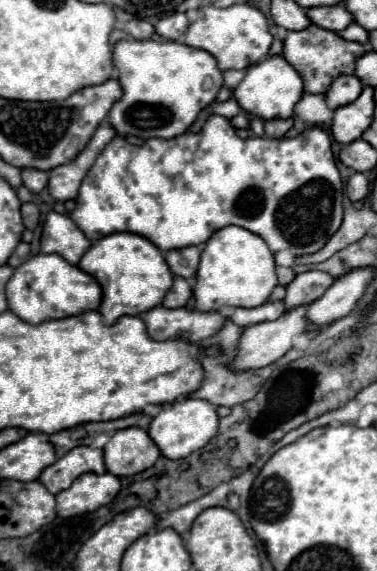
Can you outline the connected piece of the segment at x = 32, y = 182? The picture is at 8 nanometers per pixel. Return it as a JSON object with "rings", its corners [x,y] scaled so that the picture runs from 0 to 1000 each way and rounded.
{"rings":[[[66,294],[66,298],[56,298],[56,308],[61,308],[61,322],[66,322],[88,340],[109,336],[109,333],[125,326],[125,315],[130,315],[125,301],[88,298],[88,294]]]}

